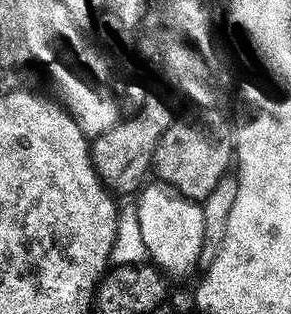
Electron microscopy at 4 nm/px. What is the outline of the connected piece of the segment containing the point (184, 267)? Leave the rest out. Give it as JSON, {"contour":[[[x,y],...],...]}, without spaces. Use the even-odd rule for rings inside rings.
{"contour":[[[148,183],[137,196],[137,215],[141,238],[145,238],[147,260],[172,281],[187,280],[194,272],[200,271],[201,250],[205,246],[207,229],[203,204],[185,198],[168,184],[154,183]]]}

